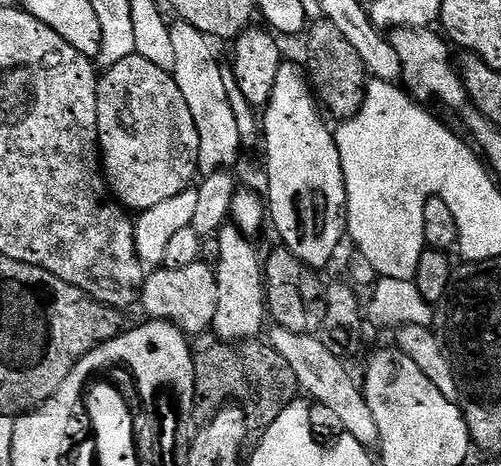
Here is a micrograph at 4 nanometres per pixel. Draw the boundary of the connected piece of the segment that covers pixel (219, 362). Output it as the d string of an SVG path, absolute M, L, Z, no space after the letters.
M214 332L195 335L194 341L191 343L192 359L194 360L194 388L196 389L194 413L200 417L200 420L211 418L221 406L225 405L226 400L235 400L243 405L247 421L253 427L256 425L257 431L263 432L270 424L274 424L276 417L297 397L298 385L293 369L273 346L267 341L260 341L241 340L233 344L225 342Z

